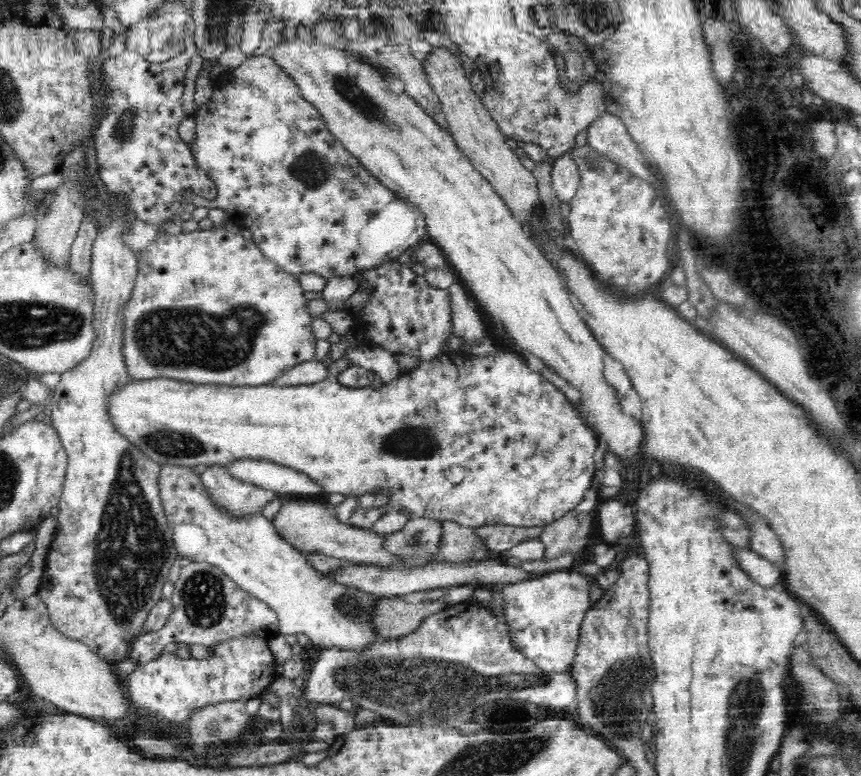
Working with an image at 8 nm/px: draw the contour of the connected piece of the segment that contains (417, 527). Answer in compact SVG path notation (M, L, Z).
M410 517L404 530L385 536L387 549L400 559L416 560L415 564L422 564L436 552L444 526L433 519Z

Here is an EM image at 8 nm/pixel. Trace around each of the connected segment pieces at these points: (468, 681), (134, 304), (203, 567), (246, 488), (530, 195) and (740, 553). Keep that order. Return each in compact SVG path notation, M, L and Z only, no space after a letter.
M468 599L467 601L459 602L459 604L448 606L444 612L440 612L438 615L428 616L422 623L422 626L420 626L416 632L412 632L411 635L402 636L400 638L381 639L366 652L348 652L337 648L322 648L320 657L314 662L314 666L312 666L306 688L303 688L300 704L305 706L316 706L316 704L336 705L341 700L352 699L357 708L370 709L376 714L381 714L384 719L394 721L400 725L432 725L459 728L460 724L470 720L474 708L481 706L484 702L492 703L494 700L500 700L500 698L514 698L516 700L526 700L526 702L535 703L539 706L552 706L552 708L564 708L564 710L566 710L567 706L570 706L572 702L576 702L576 694L577 684L571 669L564 669L559 673L542 672L540 667L536 666L531 660L528 660L517 647L514 647L505 623L498 622L485 608L478 606Z
M223 227L213 230L194 230L188 234L157 234L138 256L138 272L132 292L121 308L121 357L124 359L131 380L150 380L170 378L198 384L227 384L235 387L270 385L290 368L314 359L318 337L312 331L312 313L308 311L308 302L304 298L304 289L299 277L284 270L280 264L269 260L252 240L246 240L242 234L226 231Z
M187 561L183 562L178 582L174 584L171 613L166 624L160 630L140 635L132 644L130 660L143 665L156 659L170 642L201 644L209 648L217 641L228 640L250 631L260 633L268 637L268 640L278 635L277 614L265 602L254 599L240 589L220 567L205 562Z
M212 465L200 476L201 487L211 503L233 520L262 515L262 510L280 496L273 491L232 479L225 466Z
M446 46L429 47L428 52L428 56L423 58L423 67L428 82L439 96L448 129L458 148L472 161L476 170L492 183L492 187L511 208L512 214L525 226L528 212L534 210L534 205L540 204L533 171L528 171L520 163L518 155L508 146L506 136L486 108L484 99L472 90L470 78L464 69L465 63L460 61L460 57Z
M736 547L736 559L740 561L744 572L764 589L772 589L783 581L783 572L750 548Z

